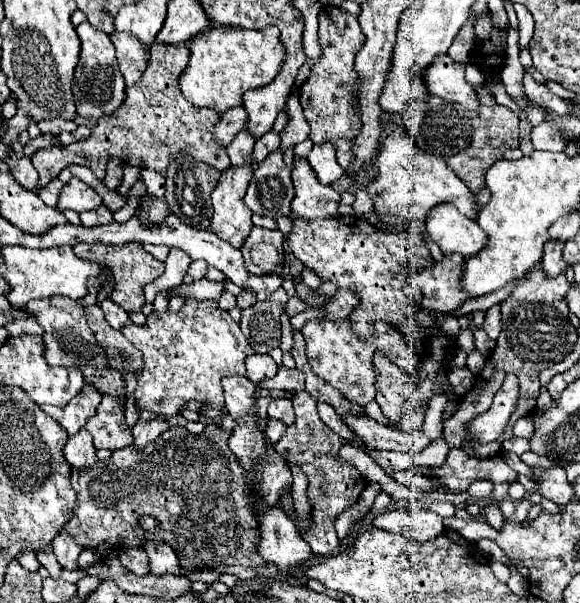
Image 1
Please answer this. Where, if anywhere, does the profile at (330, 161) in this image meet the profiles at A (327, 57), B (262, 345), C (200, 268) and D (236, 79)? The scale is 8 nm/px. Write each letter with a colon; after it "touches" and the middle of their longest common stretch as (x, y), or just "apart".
A: touches (335, 152)
B: apart
C: apart
D: apart

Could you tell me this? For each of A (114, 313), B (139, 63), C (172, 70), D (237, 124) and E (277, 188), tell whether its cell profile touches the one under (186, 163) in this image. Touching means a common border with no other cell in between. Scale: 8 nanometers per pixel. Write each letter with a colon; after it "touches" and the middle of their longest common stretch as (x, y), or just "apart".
A: apart
B: apart
C: touches (192, 157)
D: apart
E: apart

